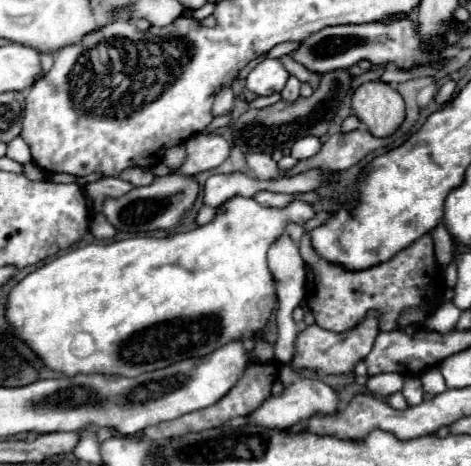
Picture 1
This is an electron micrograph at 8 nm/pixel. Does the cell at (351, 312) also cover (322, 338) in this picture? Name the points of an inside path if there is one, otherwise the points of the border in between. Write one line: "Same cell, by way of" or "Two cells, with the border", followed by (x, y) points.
Two cells, with the border (315, 322), (320, 327), (328, 329), (328, 331), (343, 333), (361, 324), (366, 318), (366, 313), (377, 311), (380, 314), (379, 326), (381, 330)

